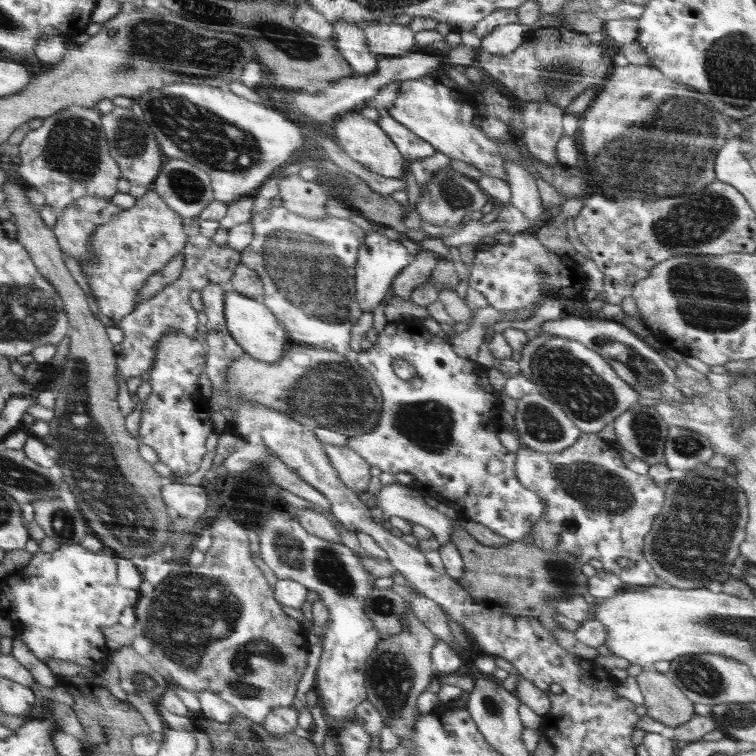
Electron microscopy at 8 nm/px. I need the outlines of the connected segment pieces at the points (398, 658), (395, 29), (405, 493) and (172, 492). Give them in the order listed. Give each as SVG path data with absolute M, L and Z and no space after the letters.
M408 608L401 618L407 622L402 632L392 636L388 634L377 642L373 654L367 658L364 674L366 698L382 715L383 724L390 719L393 734L400 739L409 739L413 735L415 722L422 715L416 707L416 700L439 675L439 670L431 661L431 652L438 639L412 609Z
M369 24L363 28L363 33L370 52L377 57L404 56L415 44L415 32L400 24Z
M392 483L384 485L376 494L377 504L383 508L385 518L400 516L428 528L439 544L446 543L453 531L455 521L426 504L424 498L411 488Z
M169 482L161 488L161 497L169 512L195 522L208 508L208 495L202 485Z

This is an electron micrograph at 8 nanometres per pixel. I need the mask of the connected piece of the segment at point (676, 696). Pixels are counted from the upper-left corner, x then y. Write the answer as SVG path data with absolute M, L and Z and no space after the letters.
M647 667L636 678L650 718L676 728L695 715L694 703L666 674Z

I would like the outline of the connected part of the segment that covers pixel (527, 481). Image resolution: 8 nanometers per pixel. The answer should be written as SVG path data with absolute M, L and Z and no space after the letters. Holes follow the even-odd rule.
M584 434L572 446L565 448L562 452L555 453L541 453L532 450L526 446L521 446L518 449L515 456L515 475L516 478L526 487L528 490L535 492L545 504L544 514L532 525L530 532L528 535L534 538L534 543L536 546L543 548L544 550L557 550L558 552L569 552L573 554L578 562L582 563L582 565L587 564L589 560L598 560L602 563L602 568L604 571L613 572L618 578L621 578L628 587L634 586L634 588L640 588L645 586L652 586L659 584L661 581L656 576L656 573L653 569L648 565L648 562L644 559L643 556L643 546L644 539L648 536L653 520L656 516L659 516L664 499L665 499L665 490L663 487L658 486L653 478L649 475L640 475L634 473L632 470L628 469L624 462L621 459L621 455L619 453L619 449L616 445L611 442L607 442L604 439L601 439L597 436L597 434ZM626 557L634 562L634 568L630 569L622 569L617 565L618 558Z

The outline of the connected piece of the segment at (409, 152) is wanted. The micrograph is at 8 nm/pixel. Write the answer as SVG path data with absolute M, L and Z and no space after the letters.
M387 112L382 113L377 123L398 147L400 154L403 154L409 162L432 156L437 152L428 141L420 138L415 132L394 120Z

